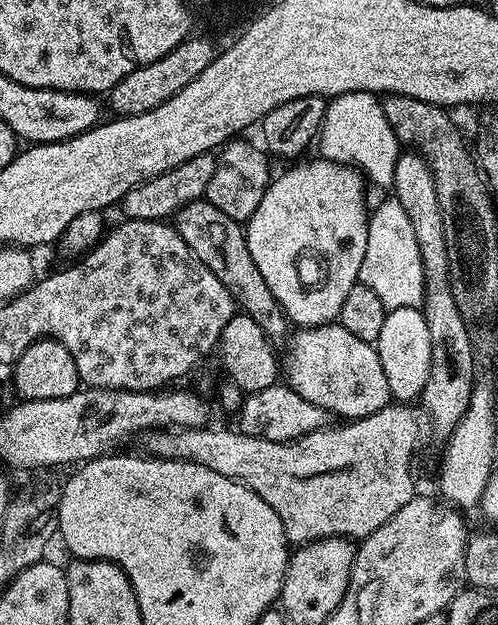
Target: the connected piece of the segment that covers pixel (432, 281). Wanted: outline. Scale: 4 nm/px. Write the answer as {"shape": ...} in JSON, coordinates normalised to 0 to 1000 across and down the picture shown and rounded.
{"shape":[[[807,242],[805,251],[793,259],[793,285],[785,307],[809,330],[811,341],[833,365],[853,434],[849,501],[865,541],[865,589],[855,621],[841,635],[841,646],[855,661],[861,658],[869,664],[869,678],[882,690],[904,694],[930,669],[930,662],[938,662],[938,650],[946,643],[954,606],[950,538],[942,533],[944,520],[934,504],[926,501],[922,490],[914,490],[914,477],[902,456],[898,374],[890,374],[890,336],[882,336],[882,304],[873,298],[865,266],[843,243]]]}

